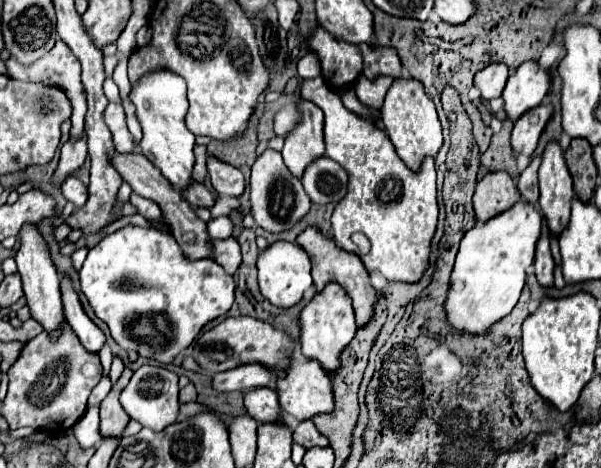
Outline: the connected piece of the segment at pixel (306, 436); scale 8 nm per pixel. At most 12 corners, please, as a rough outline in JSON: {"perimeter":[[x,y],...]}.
{"perimeter":[[313,421],[299,423],[293,441],[311,447],[327,447],[327,437],[315,429]]}

